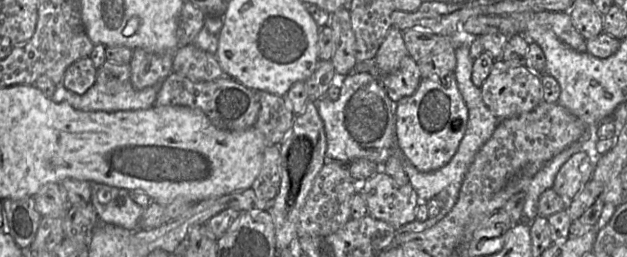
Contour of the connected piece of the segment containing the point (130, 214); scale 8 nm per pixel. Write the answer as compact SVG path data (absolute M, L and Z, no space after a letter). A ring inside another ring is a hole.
M90 183L91 203L97 212L99 224L114 224L129 231L138 230L145 208L131 199L129 190Z

